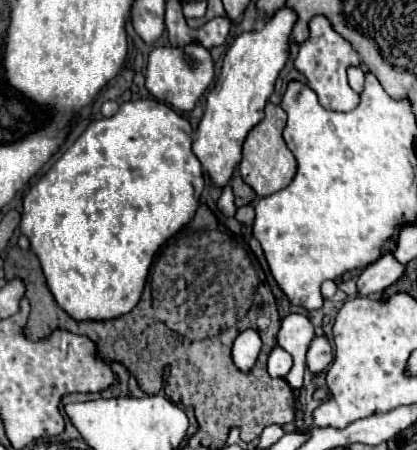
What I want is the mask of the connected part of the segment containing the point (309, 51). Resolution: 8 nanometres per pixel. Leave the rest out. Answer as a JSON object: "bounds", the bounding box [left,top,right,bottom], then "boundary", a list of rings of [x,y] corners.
{"bounds":[295,16,359,112],"boundary":[[[315,16],[309,22],[309,30],[311,36],[301,44],[297,58],[295,58],[295,68],[299,72],[303,72],[303,76],[307,78],[307,84],[317,92],[319,104],[327,110],[337,110],[337,112],[349,112],[357,106],[359,94],[351,90],[351,86],[347,84],[347,66],[355,66],[359,64],[359,56],[353,50],[353,46],[335,32],[335,28],[331,26],[331,22],[325,16]]]}

